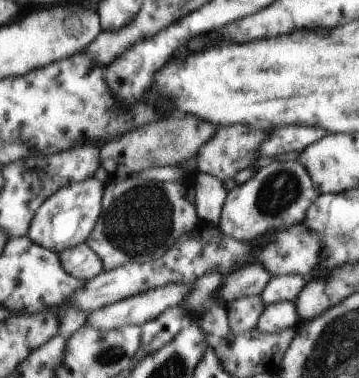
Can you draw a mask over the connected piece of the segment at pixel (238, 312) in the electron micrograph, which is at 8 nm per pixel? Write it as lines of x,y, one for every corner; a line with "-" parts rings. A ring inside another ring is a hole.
258,295
239,296
236,302
227,304
230,316
230,327
235,335
245,334
256,328
259,314
263,314
263,302

